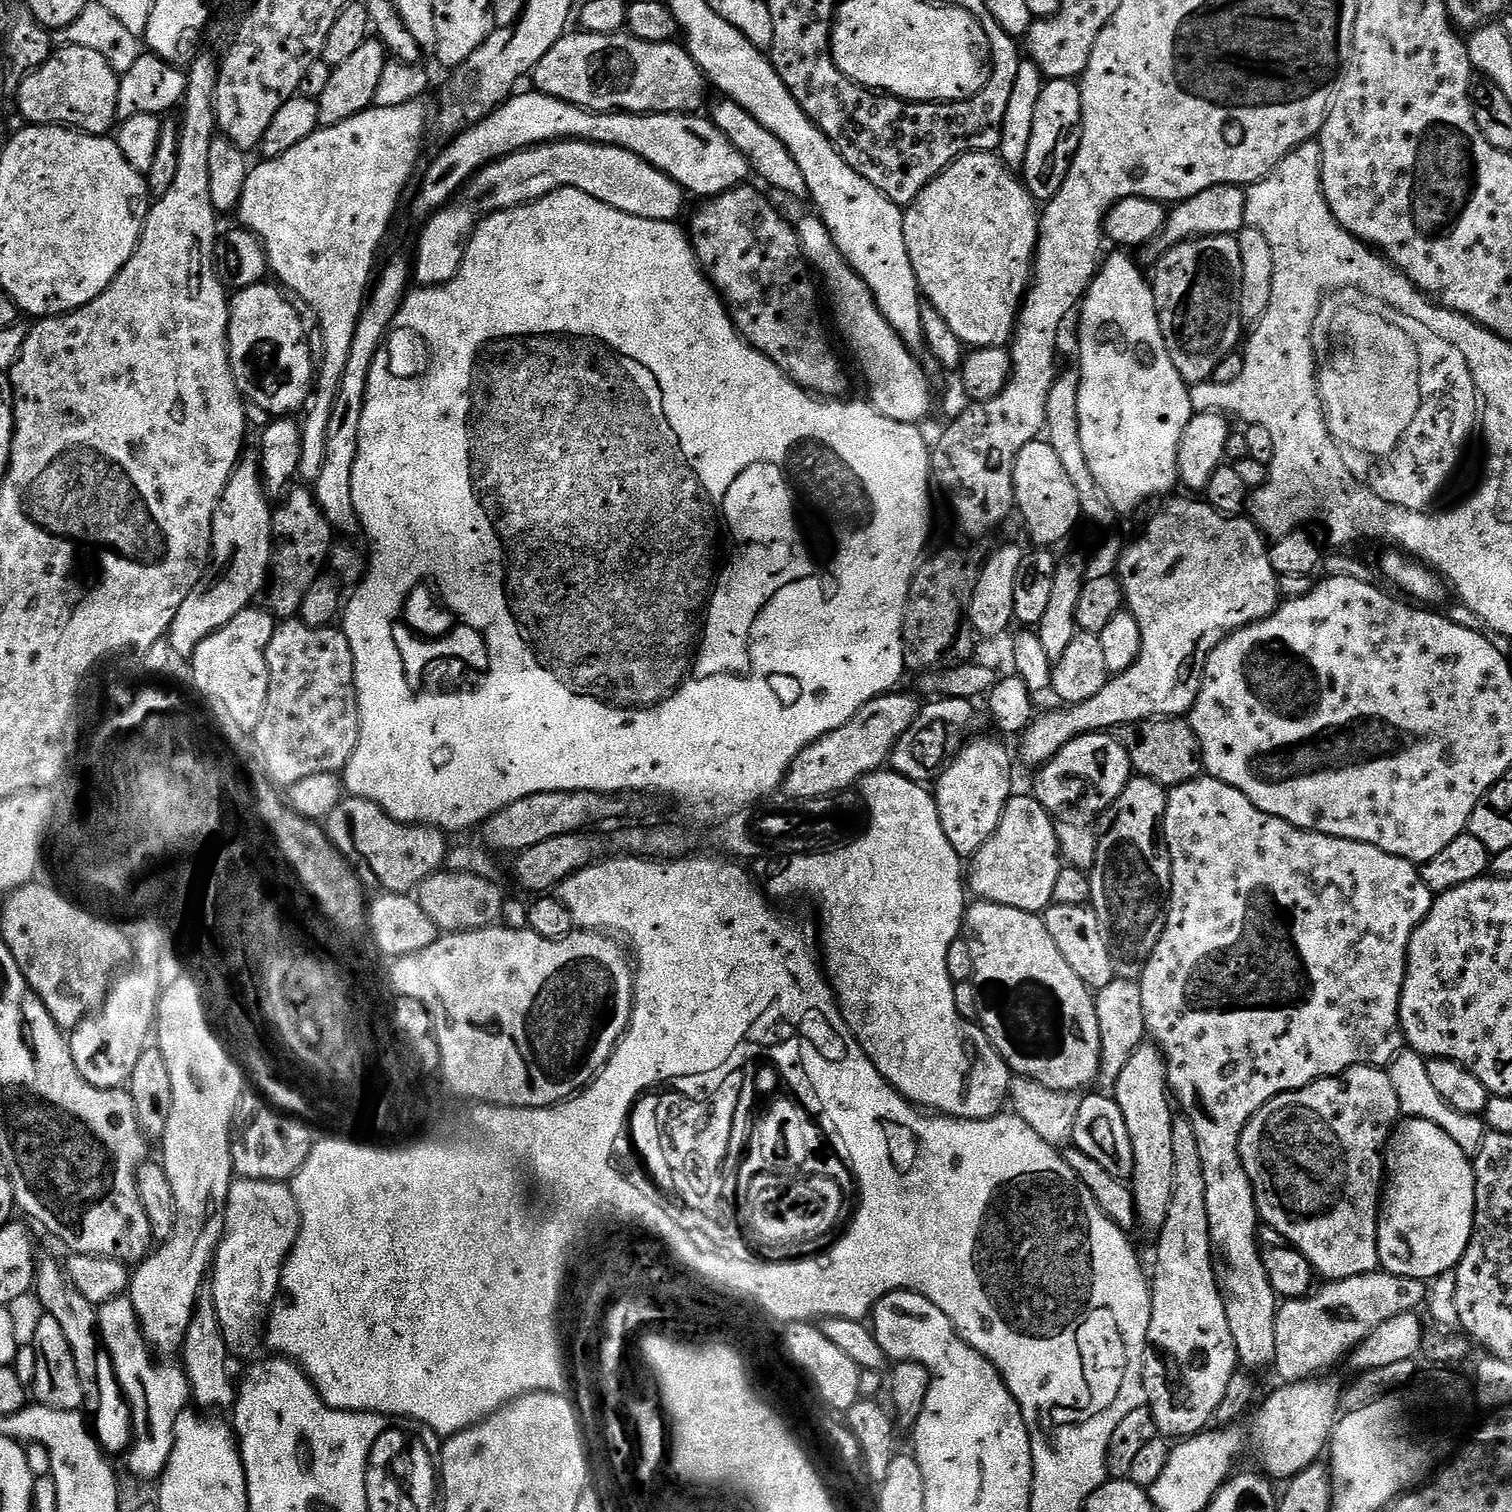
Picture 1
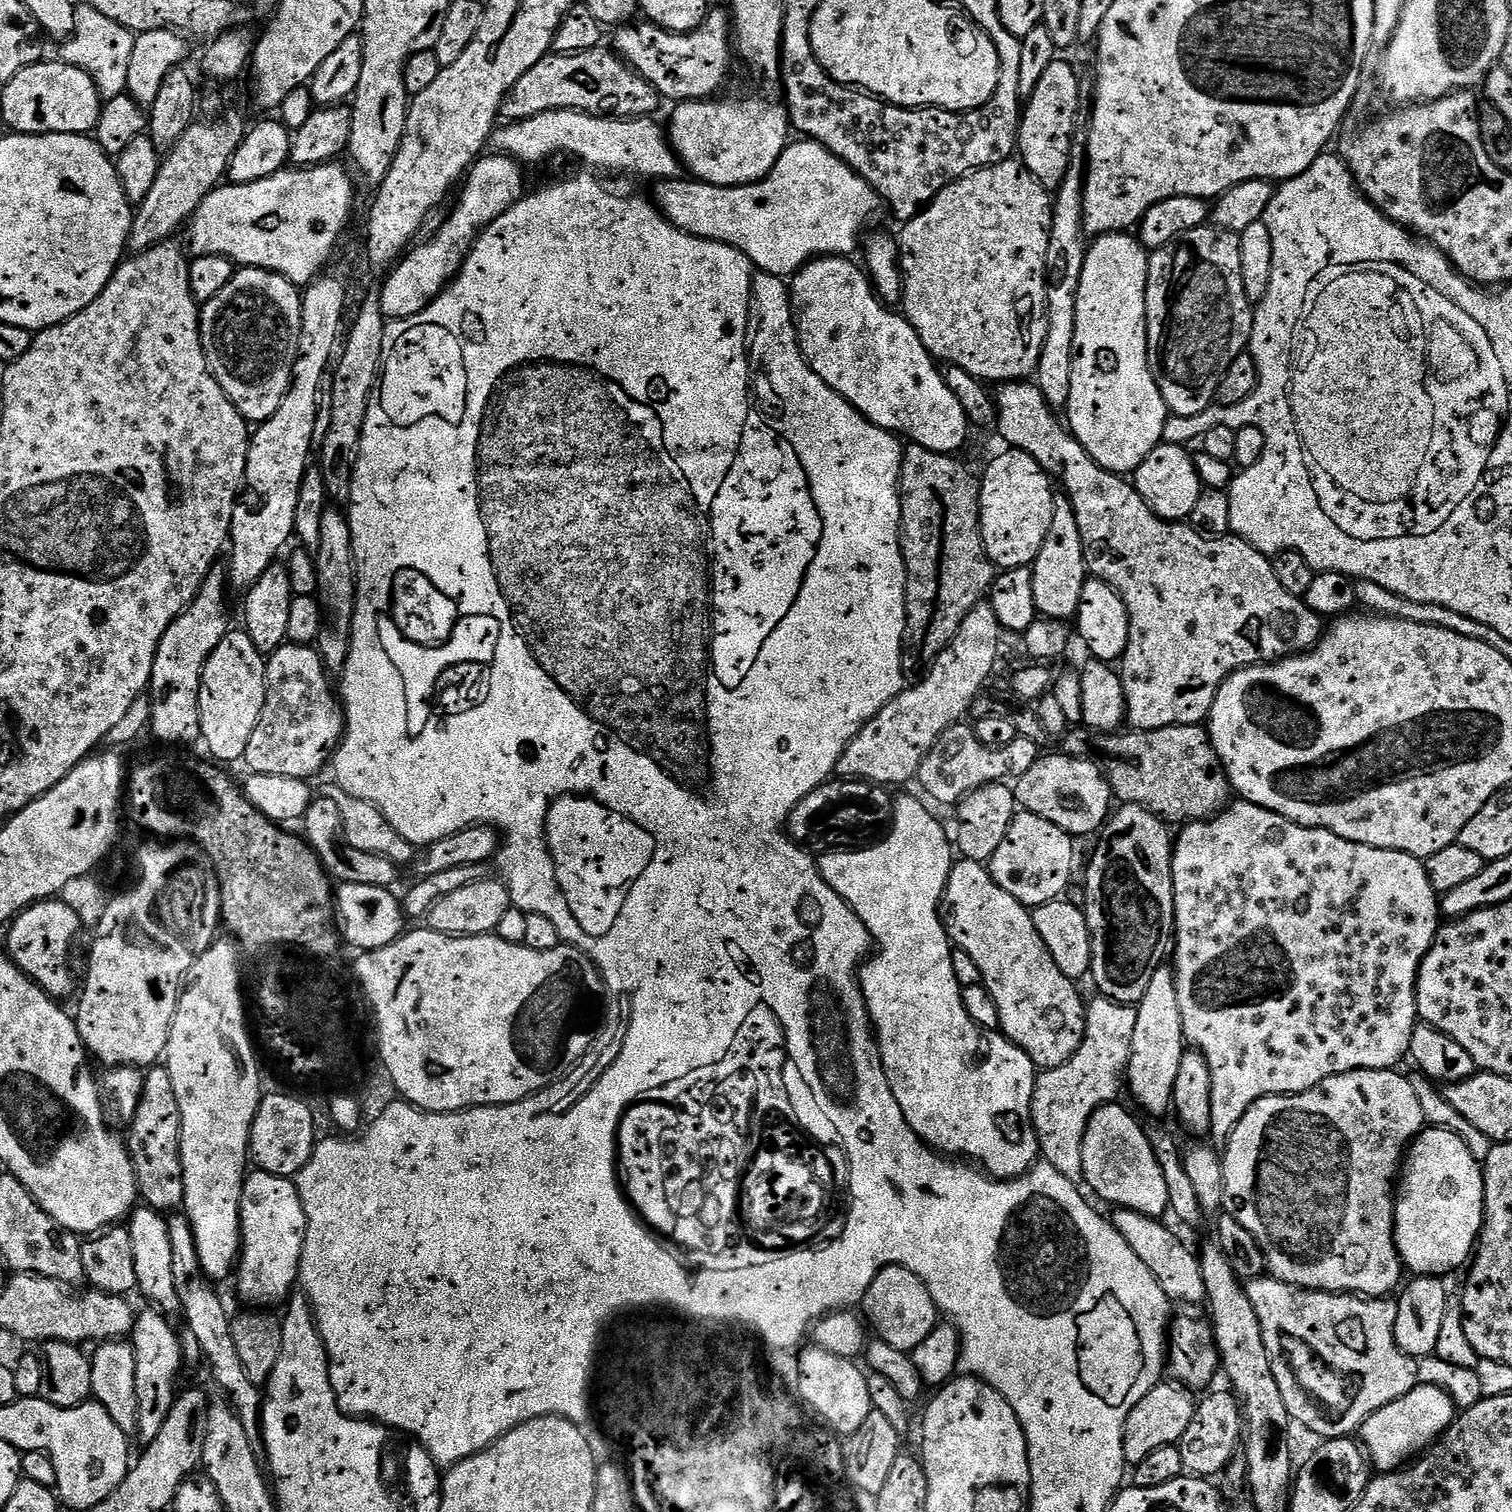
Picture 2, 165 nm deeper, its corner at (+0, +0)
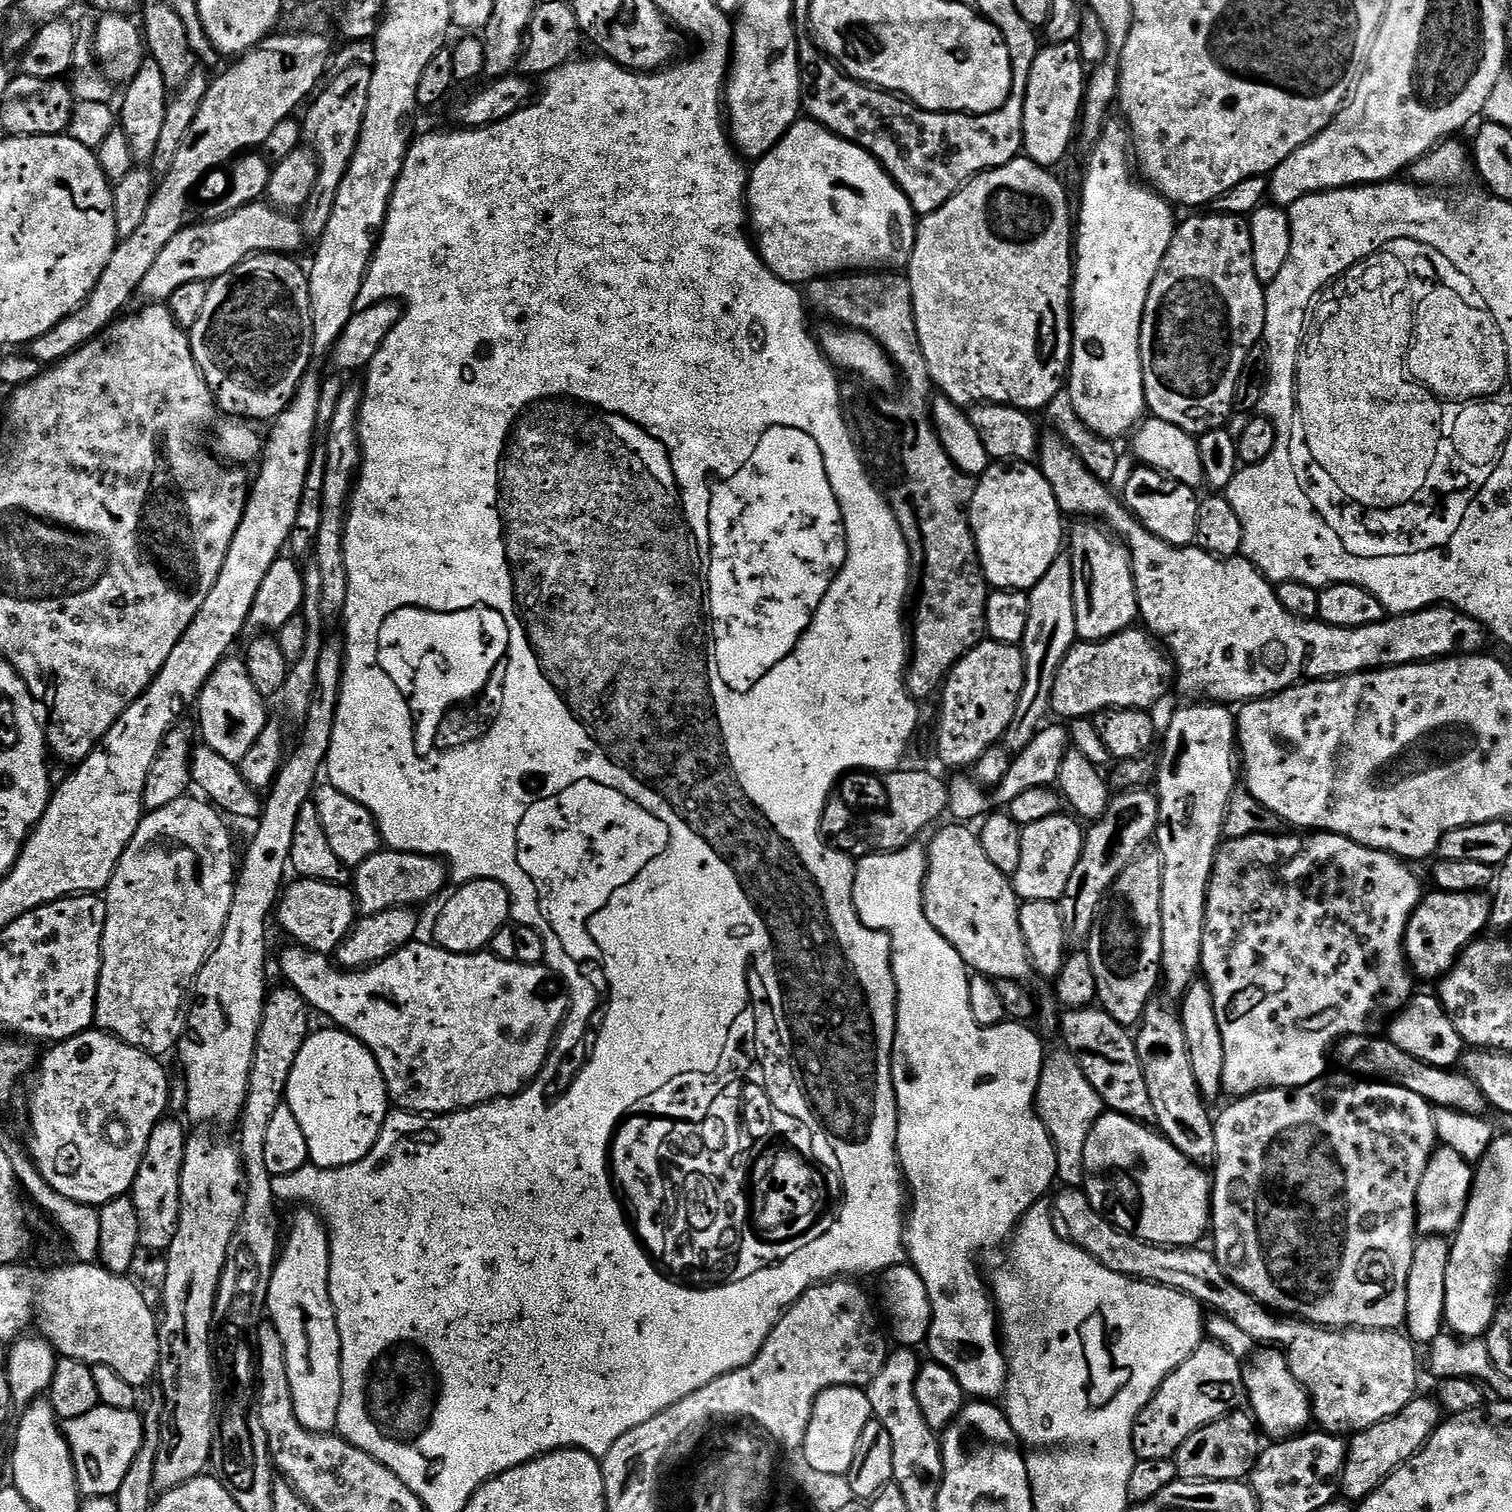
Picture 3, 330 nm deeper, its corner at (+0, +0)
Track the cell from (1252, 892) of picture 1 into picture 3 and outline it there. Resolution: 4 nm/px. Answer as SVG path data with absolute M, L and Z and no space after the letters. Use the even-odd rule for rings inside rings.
M1313 831L1311 834L1273 834L1270 836L1247 836L1237 840L1225 839L1212 867L1208 883L1206 922L1202 934L1202 979L1214 998L1214 1010L1218 1026L1222 1030L1222 1086L1232 1098L1250 1096L1269 1088L1301 1088L1321 1079L1330 1064L1330 1053L1346 1036L1367 1036L1381 1031L1382 1025L1400 1011L1413 995L1414 977L1404 958L1404 931L1408 917L1420 905L1422 891L1409 865L1391 852L1367 848L1345 836L1333 832Z

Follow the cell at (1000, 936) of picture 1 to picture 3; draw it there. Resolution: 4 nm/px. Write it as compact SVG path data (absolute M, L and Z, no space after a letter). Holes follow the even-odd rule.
M952 822L949 825L949 828L942 829L929 844L926 844L928 869L924 875L924 916L930 922L930 926L934 926L934 930L938 930L938 934L942 934L942 938L946 938L946 942L950 942L950 946L954 946L954 950L958 950L958 954L964 959L965 965L973 973L989 978L1024 982L1027 976L1031 977L1033 975L1033 971L1031 964L1028 962L1028 951L1025 949L1025 942L1020 930L1020 904L1015 890L1012 889L1011 879L1004 876L1002 870L998 870L998 866L994 866L994 862L990 862L990 858L986 858L986 850L982 850L979 835L973 829L972 832L968 829L971 827L960 822Z

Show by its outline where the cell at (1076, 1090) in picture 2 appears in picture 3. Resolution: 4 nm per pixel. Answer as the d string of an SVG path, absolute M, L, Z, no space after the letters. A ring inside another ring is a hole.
M1049 1053L1045 1057L1034 1107L1055 1146L1057 1181L1063 1187L1081 1187L1084 1183L1086 1138L1089 1137L1094 1122L1106 1109L1075 1059L1067 1053L1061 1053Z

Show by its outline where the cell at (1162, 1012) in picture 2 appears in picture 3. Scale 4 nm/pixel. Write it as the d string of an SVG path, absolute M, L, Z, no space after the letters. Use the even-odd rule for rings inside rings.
M1188 702L1185 708L1180 708L1176 713L1172 716L1172 721L1168 724L1168 729L1163 729L1162 732L1162 744L1164 740L1164 749L1160 752L1160 764L1155 765L1154 768L1154 785L1156 784L1156 788L1154 787L1154 795L1157 800L1160 801L1160 809L1158 810L1158 822L1156 823L1156 834L1154 837L1154 844L1157 844L1160 849L1158 849L1158 855L1160 858L1160 865L1162 866L1162 902L1160 903L1160 909L1162 910L1162 958L1160 959L1160 970L1162 973L1162 988L1168 991L1167 999L1172 1002L1179 1002L1184 998L1184 992L1193 981L1195 981L1200 975L1200 959L1202 958L1202 934L1204 933L1204 923L1206 922L1206 902L1208 901L1208 883L1210 882L1210 878L1212 877L1212 867L1214 866L1214 862L1216 861L1216 854L1220 851L1220 846L1222 843L1222 837L1224 836L1224 815L1228 812L1228 799L1231 798L1233 792L1237 791L1238 784L1236 784L1236 776L1238 780L1238 772L1232 769L1232 755L1235 757L1238 752L1238 741L1236 738L1236 716L1234 715L1233 709L1231 707L1225 706L1223 704L1218 704L1215 702Z

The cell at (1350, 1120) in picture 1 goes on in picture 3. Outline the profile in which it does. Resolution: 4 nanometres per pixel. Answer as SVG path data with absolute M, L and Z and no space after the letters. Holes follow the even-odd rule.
M1321 1078L1310 1082L1301 1088L1269 1088L1263 1092L1254 1092L1250 1096L1242 1096L1231 1101L1232 1105L1214 1120L1216 1130L1216 1180L1211 1181L1212 1186L1212 1215L1210 1217L1210 1240L1216 1243L1214 1255L1216 1263L1221 1270L1230 1278L1234 1286L1238 1286L1246 1294L1250 1294L1265 1308L1276 1314L1283 1314L1288 1318L1299 1318L1310 1324L1319 1324L1321 1328L1334 1328L1343 1330L1345 1328L1372 1328L1376 1332L1390 1332L1400 1330L1405 1327L1406 1318L1406 1288L1410 1278L1410 1266L1414 1262L1414 1250L1418 1243L1418 1233L1416 1231L1416 1199L1418 1198L1418 1186L1422 1182L1422 1174L1426 1174L1426 1166L1430 1162L1432 1153L1438 1147L1436 1131L1434 1130L1434 1118L1432 1117L1433 1105L1428 1103L1426 1098L1414 1094L1411 1090L1402 1090L1402 1086L1394 1086L1383 1082L1373 1082L1368 1078L1348 1078L1352 1080L1328 1080Z

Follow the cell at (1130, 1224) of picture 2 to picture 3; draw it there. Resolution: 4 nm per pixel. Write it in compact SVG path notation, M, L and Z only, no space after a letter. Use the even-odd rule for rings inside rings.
M1219 1314L1207 1317L1206 1336L1215 1344L1221 1344L1226 1350L1230 1350L1230 1354L1240 1360L1242 1392L1245 1397L1248 1395L1247 1407L1250 1409L1250 1415L1257 1429L1265 1437L1272 1436L1268 1438L1276 1442L1287 1440L1303 1433L1313 1423L1312 1401L1308 1399L1306 1389L1294 1378L1287 1355L1281 1349L1275 1346L1261 1346L1257 1340L1250 1338L1250 1334L1238 1330L1234 1322Z

